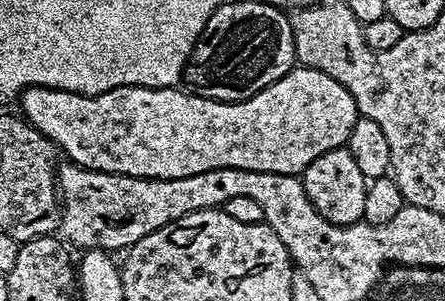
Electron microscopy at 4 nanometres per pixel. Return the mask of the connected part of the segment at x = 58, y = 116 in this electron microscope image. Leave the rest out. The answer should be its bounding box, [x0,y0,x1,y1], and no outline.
[20,67,360,179]

